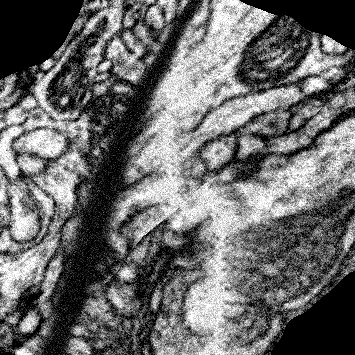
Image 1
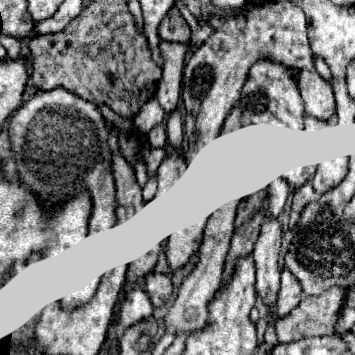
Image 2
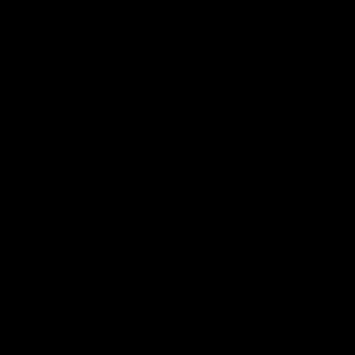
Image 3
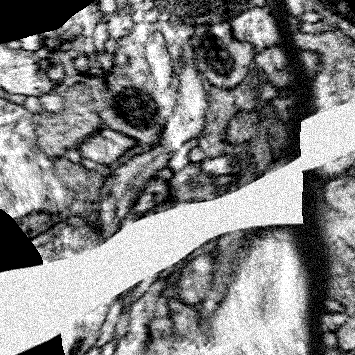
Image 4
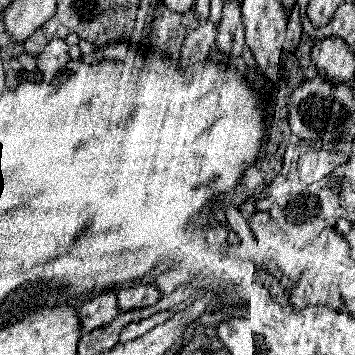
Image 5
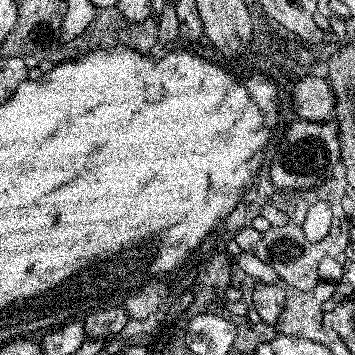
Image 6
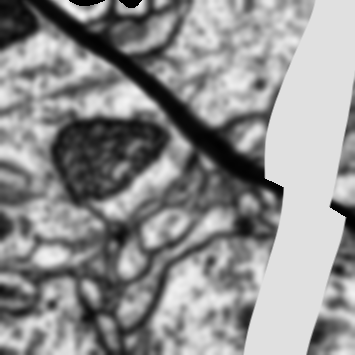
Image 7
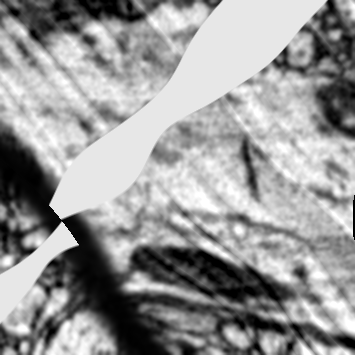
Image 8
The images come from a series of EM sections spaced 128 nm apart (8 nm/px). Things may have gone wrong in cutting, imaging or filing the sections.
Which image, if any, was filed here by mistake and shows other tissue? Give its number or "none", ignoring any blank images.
7

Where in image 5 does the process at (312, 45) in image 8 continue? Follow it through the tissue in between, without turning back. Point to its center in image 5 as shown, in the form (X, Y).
(52, 62)

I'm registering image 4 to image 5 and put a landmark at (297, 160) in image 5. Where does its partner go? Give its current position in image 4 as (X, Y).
(182, 100)

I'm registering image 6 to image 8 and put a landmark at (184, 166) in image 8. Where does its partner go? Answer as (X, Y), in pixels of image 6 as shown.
(125, 161)

